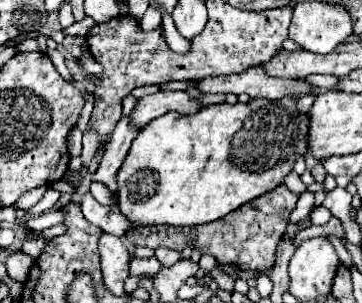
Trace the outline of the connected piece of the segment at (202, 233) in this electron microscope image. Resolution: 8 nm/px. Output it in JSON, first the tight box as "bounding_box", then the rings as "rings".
{"bounding_box":[126,185,298,273],"rings":[[[278,185],[274,191],[260,195],[258,199],[228,213],[224,219],[212,221],[208,225],[198,225],[198,227],[134,227],[126,237],[134,245],[140,245],[140,247],[152,247],[152,249],[168,247],[174,251],[184,251],[194,241],[194,247],[202,255],[212,255],[220,263],[236,263],[240,269],[260,273],[260,271],[270,269],[274,265],[276,245],[286,233],[290,213],[296,207],[296,201],[298,201],[296,193],[292,193],[284,185]]]}

